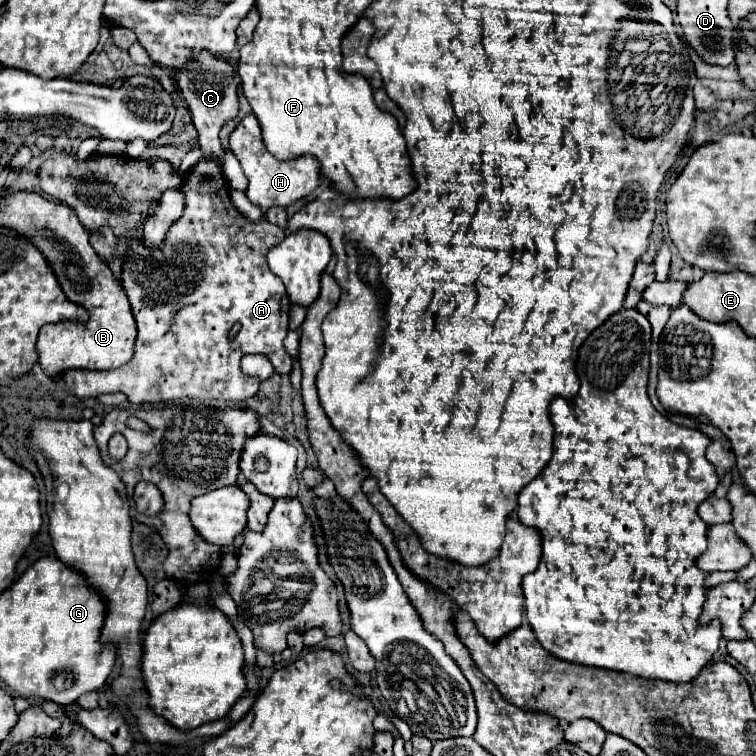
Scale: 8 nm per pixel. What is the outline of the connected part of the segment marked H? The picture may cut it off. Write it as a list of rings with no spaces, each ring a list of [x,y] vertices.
[[[247,115],[237,125],[237,129],[231,133],[229,149],[237,157],[237,161],[243,167],[245,177],[249,179],[249,187],[247,187],[245,195],[263,213],[267,213],[271,207],[289,207],[289,205],[297,203],[299,199],[311,195],[319,185],[319,179],[321,179],[319,161],[315,157],[311,157],[311,155],[297,157],[293,161],[279,161],[273,155],[269,155],[263,141],[261,141],[259,123],[257,123],[257,119],[253,115]]]

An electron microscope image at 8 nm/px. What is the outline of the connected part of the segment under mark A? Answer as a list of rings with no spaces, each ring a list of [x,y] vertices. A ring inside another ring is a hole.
[[[201,161],[201,165],[197,165],[197,169],[191,173],[191,179],[183,183],[185,211],[181,219],[171,225],[165,241],[159,247],[147,249],[143,239],[129,243],[119,283],[125,289],[127,299],[131,301],[131,311],[139,331],[133,359],[113,371],[75,369],[63,373],[61,379],[67,385],[67,391],[81,399],[97,397],[101,393],[123,393],[133,405],[161,403],[183,397],[207,403],[241,403],[253,397],[261,383],[259,377],[243,375],[241,371],[243,345],[245,355],[267,355],[279,375],[287,375],[291,371],[293,361],[283,349],[291,303],[285,293],[283,281],[273,275],[267,265],[267,251],[285,239],[285,231],[277,225],[267,223],[265,219],[253,223],[245,215],[241,215],[233,207],[225,191],[225,179],[219,171],[221,169],[215,161]],[[233,323],[241,323],[241,331],[235,339],[229,339]]]

